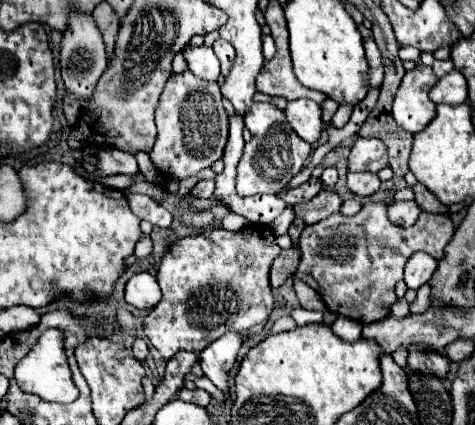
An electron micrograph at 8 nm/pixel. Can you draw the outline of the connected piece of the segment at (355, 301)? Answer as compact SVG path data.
M368 201L362 205L360 213L352 217L332 213L330 217L304 227L300 235L302 261L296 269L296 277L322 297L328 311L358 323L372 323L390 315L390 307L396 301L394 285L403 279L404 265L410 255L424 251L440 261L440 251L450 239L450 217L422 211L412 227L400 227L388 219L386 203Z

